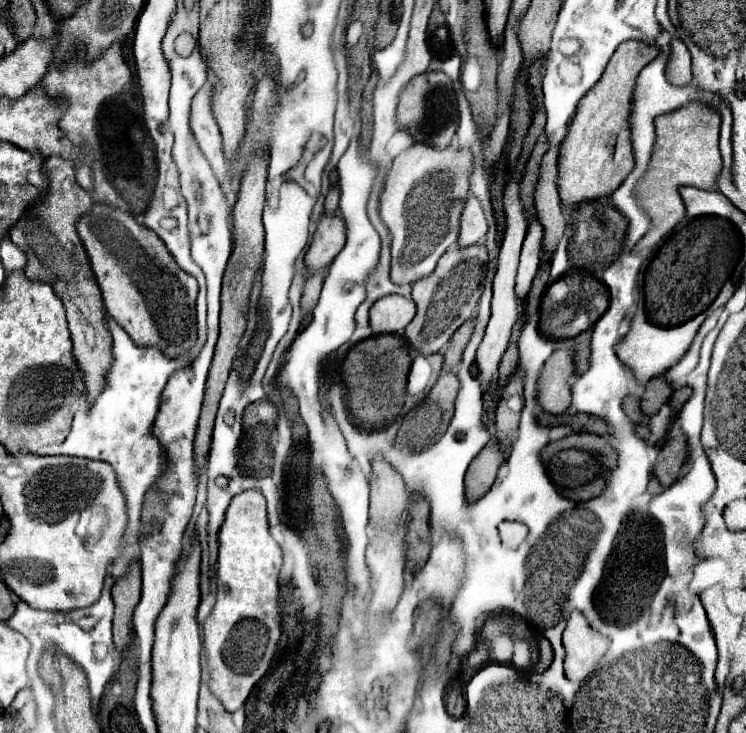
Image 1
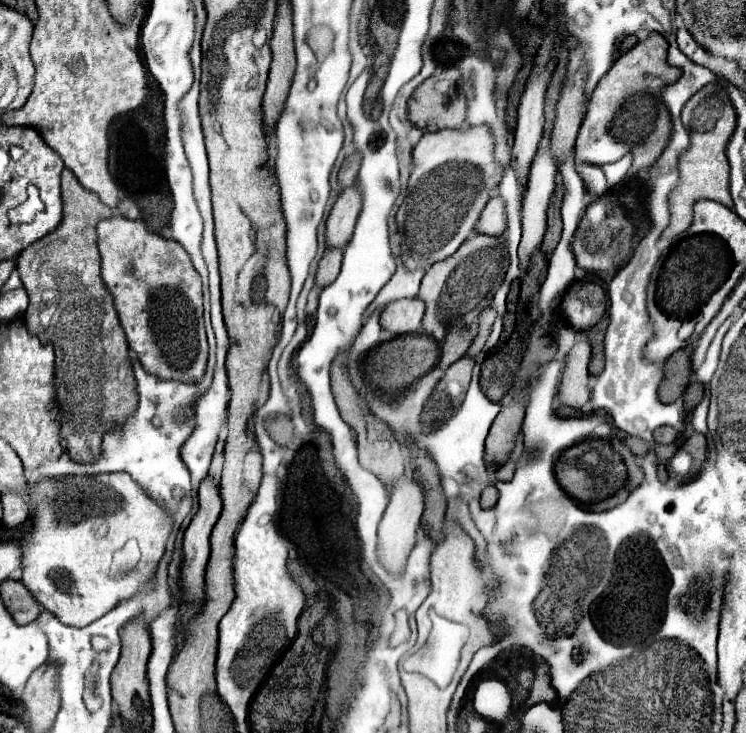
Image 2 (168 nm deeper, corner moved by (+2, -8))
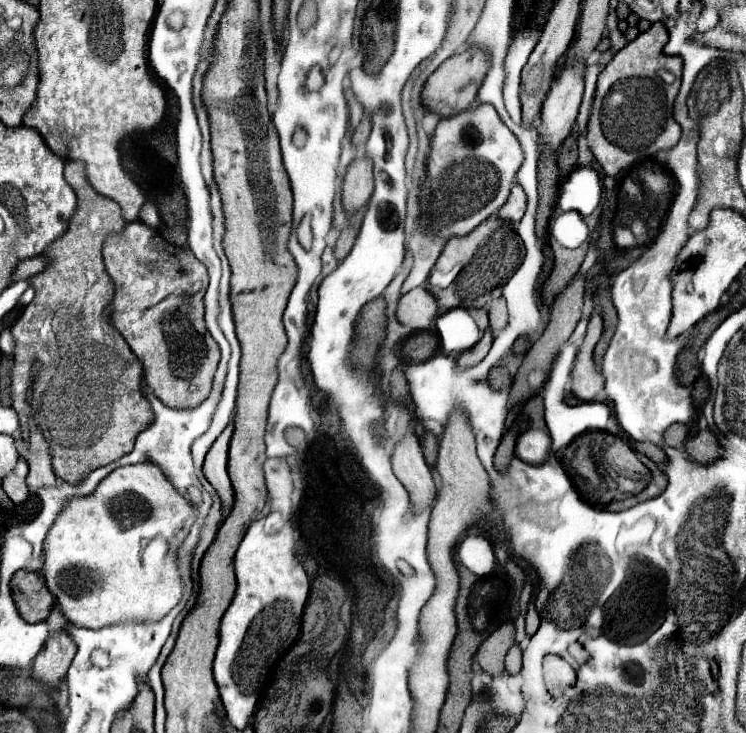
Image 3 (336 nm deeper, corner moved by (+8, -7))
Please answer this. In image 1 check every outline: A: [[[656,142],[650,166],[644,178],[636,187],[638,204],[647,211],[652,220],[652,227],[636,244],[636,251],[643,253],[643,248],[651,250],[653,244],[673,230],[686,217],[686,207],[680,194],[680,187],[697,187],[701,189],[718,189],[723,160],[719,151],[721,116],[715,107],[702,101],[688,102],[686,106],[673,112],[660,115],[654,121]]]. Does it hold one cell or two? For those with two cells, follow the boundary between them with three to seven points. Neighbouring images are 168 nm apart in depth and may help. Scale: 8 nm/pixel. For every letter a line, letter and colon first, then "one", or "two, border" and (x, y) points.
A: one

